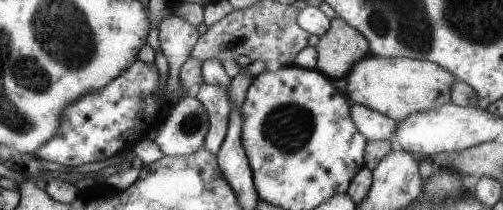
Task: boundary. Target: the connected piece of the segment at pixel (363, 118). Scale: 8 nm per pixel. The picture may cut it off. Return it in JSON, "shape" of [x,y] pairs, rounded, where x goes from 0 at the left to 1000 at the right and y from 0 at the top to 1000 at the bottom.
{"shape":[[[696,495],[696,548],[710,619],[734,667],[775,667],[787,595],[785,571],[714,495]]]}

